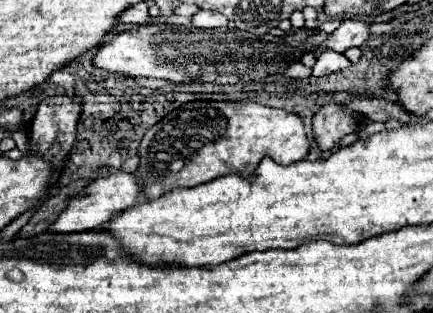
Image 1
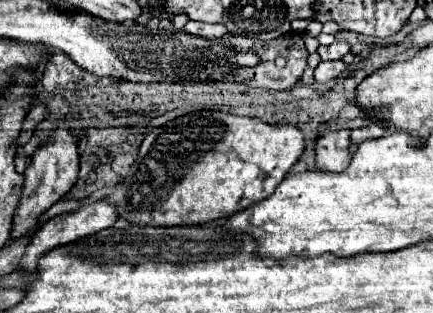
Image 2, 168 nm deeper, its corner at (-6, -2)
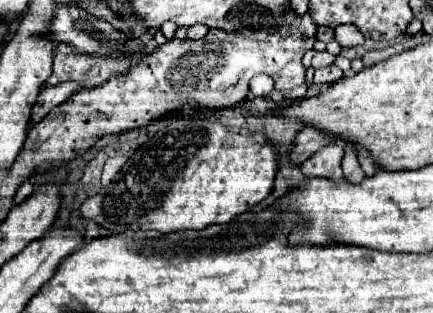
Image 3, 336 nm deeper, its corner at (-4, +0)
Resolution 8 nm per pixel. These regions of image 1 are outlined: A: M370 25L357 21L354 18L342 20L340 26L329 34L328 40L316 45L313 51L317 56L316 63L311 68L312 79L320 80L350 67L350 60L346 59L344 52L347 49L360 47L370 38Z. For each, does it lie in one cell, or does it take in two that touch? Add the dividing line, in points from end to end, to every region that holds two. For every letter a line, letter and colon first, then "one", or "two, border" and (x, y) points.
A: two, border (343, 54), (329, 49), (322, 51), (317, 56)

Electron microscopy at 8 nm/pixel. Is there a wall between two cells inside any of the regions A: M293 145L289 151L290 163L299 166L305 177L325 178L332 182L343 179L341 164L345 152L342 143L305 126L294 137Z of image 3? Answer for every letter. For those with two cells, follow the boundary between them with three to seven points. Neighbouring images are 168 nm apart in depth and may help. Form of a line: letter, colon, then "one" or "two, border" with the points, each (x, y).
A: two, border (336, 141), (330, 141), (321, 146), (299, 166)

